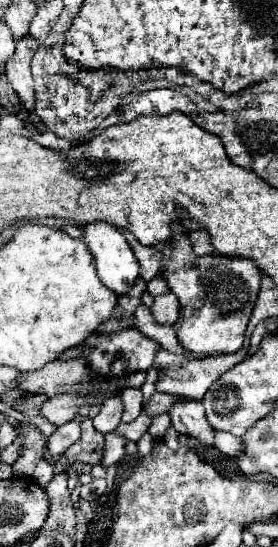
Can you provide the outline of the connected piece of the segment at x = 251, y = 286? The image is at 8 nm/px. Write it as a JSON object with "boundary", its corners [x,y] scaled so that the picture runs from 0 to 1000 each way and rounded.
{"boundary":[[[647,408],[626,411],[626,437],[619,437],[619,466],[590,470],[590,492],[583,506],[597,510],[604,525],[619,536],[640,539],[647,550],[647,583],[633,587],[626,601],[640,612],[640,623],[662,638],[691,645],[727,645],[727,649],[770,649],[770,645],[849,645],[871,627],[878,627],[878,605],[899,587],[928,532],[935,532],[935,495],[921,492],[914,477],[899,473],[849,473],[849,470],[770,470],[770,466],[734,466],[705,470],[691,463],[691,448],[676,441],[669,426],[647,426],[655,415]]]}

